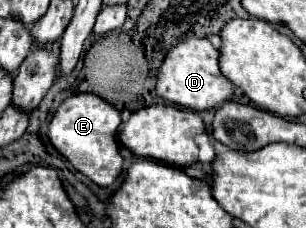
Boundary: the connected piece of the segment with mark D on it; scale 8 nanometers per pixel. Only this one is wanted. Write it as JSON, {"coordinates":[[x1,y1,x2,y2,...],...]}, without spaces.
{"coordinates":[[207,37,185,39,167,53,163,67,157,77,157,93,167,101,187,107,193,111,219,109,223,103,231,101,235,95,235,85,219,69,219,49,211,45]]}

